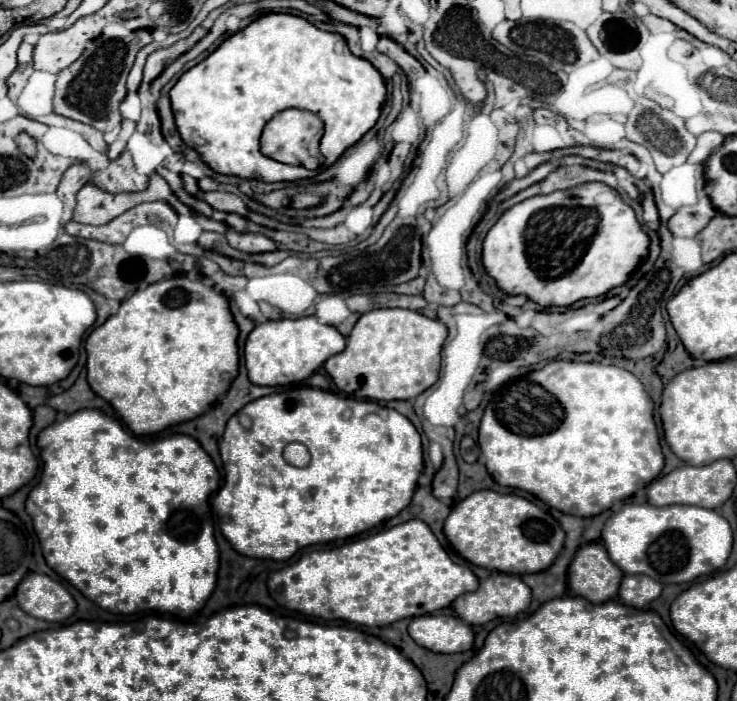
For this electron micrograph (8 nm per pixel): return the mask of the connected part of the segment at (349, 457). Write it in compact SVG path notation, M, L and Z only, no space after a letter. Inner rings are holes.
M299 386L253 400L241 412L251 420L251 426L243 428L237 414L229 418L219 442L225 483L213 501L219 513L220 531L237 552L251 558L287 560L305 546L345 540L367 532L409 506L423 470L423 450L419 432L397 410L373 400L355 400L351 396ZM289 442L307 446L311 454L309 466L297 468L285 462L283 448Z

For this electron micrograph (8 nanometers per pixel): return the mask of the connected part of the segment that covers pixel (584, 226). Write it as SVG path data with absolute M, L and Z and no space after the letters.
M581 184L545 196L533 196L509 208L483 240L483 266L507 294L523 294L541 306L571 306L583 298L603 296L627 282L637 264L649 254L649 236L641 230L631 206L605 184Z

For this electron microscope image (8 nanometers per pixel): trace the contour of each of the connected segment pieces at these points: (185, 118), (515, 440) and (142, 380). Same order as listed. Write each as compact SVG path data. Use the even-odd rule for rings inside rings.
M265 14L253 20L247 28L223 40L221 46L203 62L187 70L171 88L169 98L175 114L175 126L183 142L195 148L203 162L207 162L215 172L239 178L255 178L261 182L295 182L312 179L321 169L312 172L303 166L289 166L263 156L259 152L259 136L267 120L285 108L301 108L319 114L325 124L319 149L325 157L323 168L328 168L375 126L385 102L385 94L387 90L381 74L365 58L353 56L343 36L323 32L305 18L293 14ZM193 134L199 134L205 144L195 146Z
M555 360L545 364L541 370L533 370L521 378L509 380L503 384L489 400L485 414L481 418L479 426L479 448L483 446L483 456L487 458L487 472L493 476L493 480L501 486L521 488L533 496L537 496L541 502L545 502L551 508L557 508L565 514L573 516L595 516L603 510L611 508L613 502L625 500L631 494L635 494L639 488L645 488L651 480L655 480L663 470L663 452L659 446L659 434L653 420L653 400L645 392L643 384L625 368L619 366L603 366L599 362L571 362L571 360Z
M173 276L163 282L149 284L121 302L121 308L103 326L95 328L87 342L87 382L95 394L111 402L123 422L137 436L165 430L167 426L193 420L209 410L209 406L229 390L237 376L237 324L229 312L229 302L201 280Z

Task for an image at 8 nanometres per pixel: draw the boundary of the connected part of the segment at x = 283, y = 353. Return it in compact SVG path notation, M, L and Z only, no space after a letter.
M315 316L307 318L281 318L281 320L267 320L255 324L245 340L245 366L249 380L257 386L285 386L293 382L301 382L309 378L323 362L345 350L345 338L339 334L337 328L317 322Z

